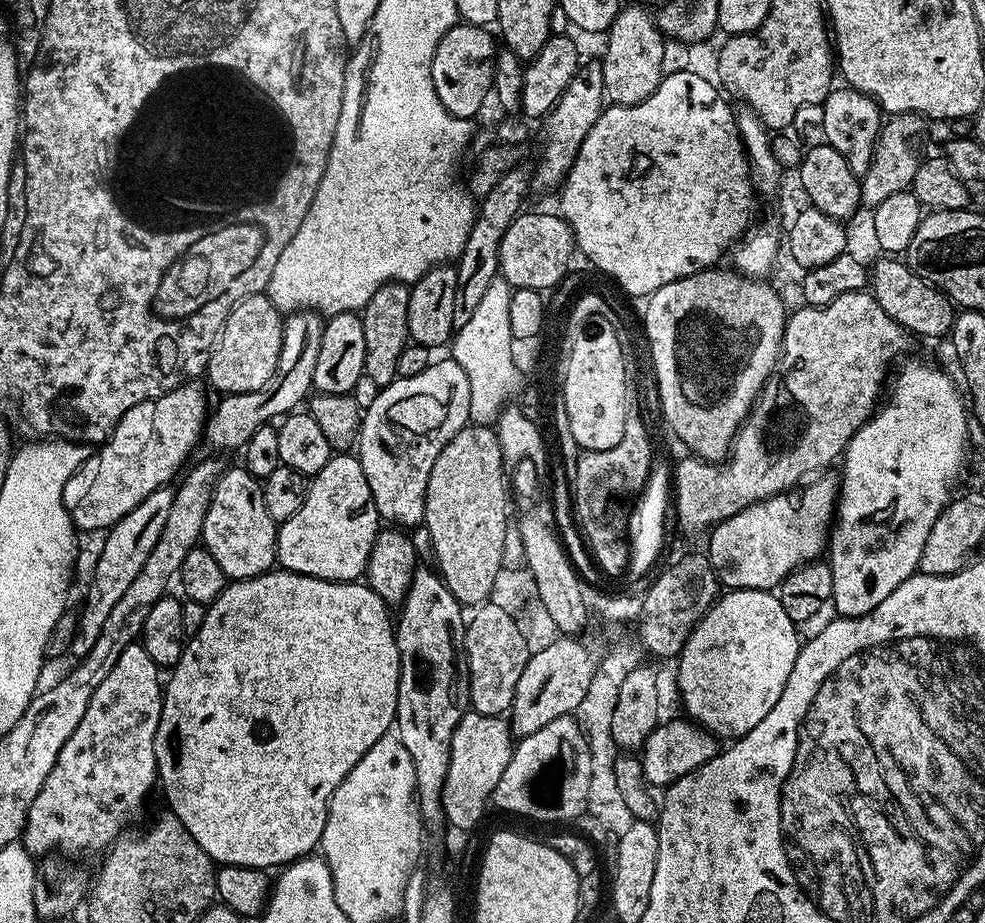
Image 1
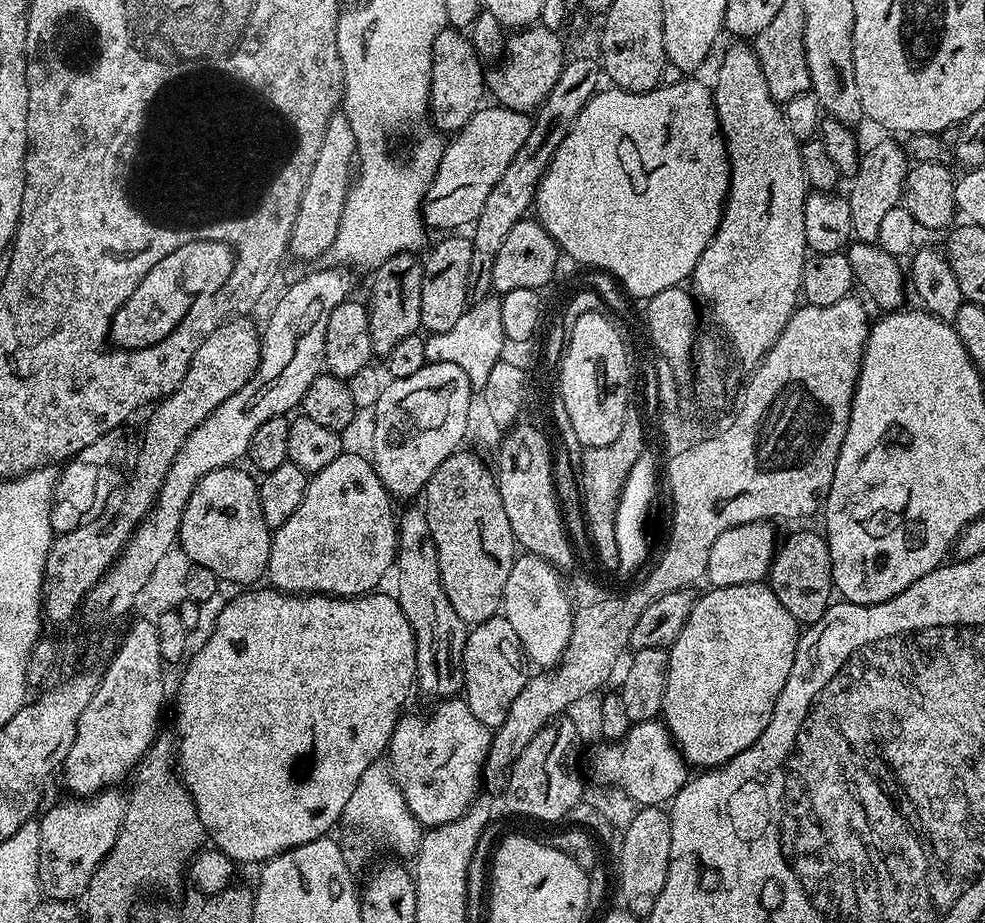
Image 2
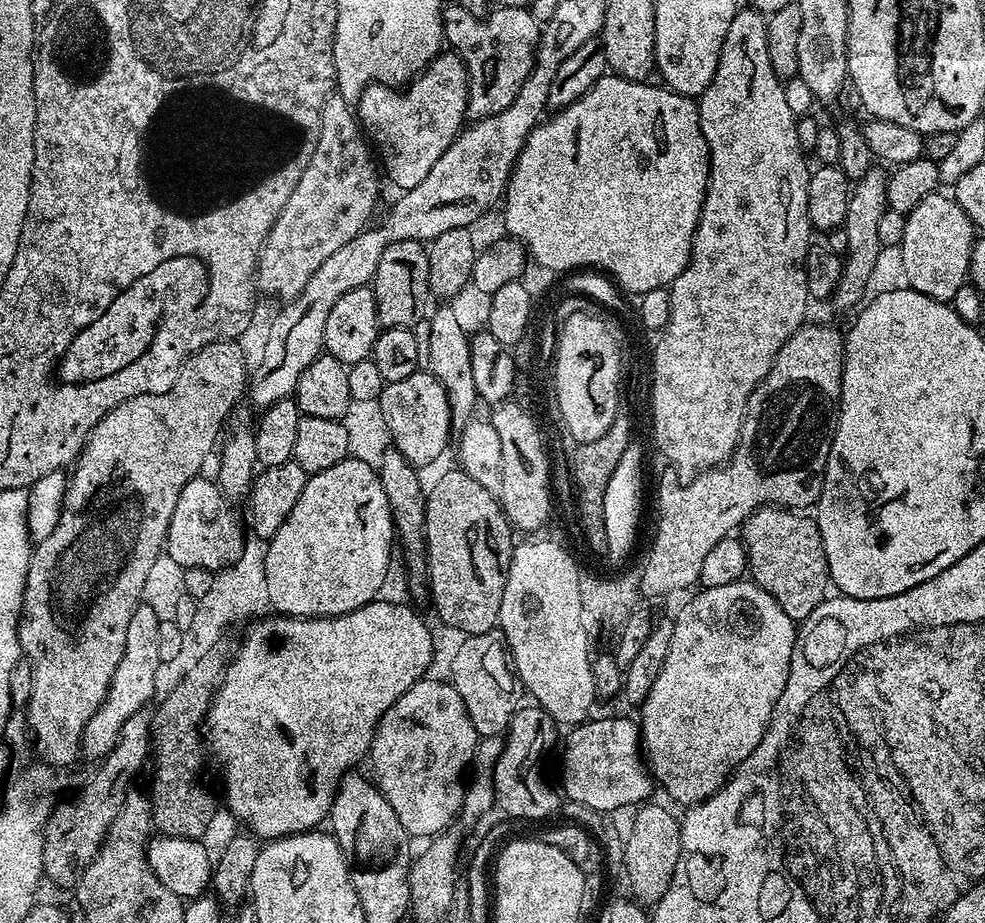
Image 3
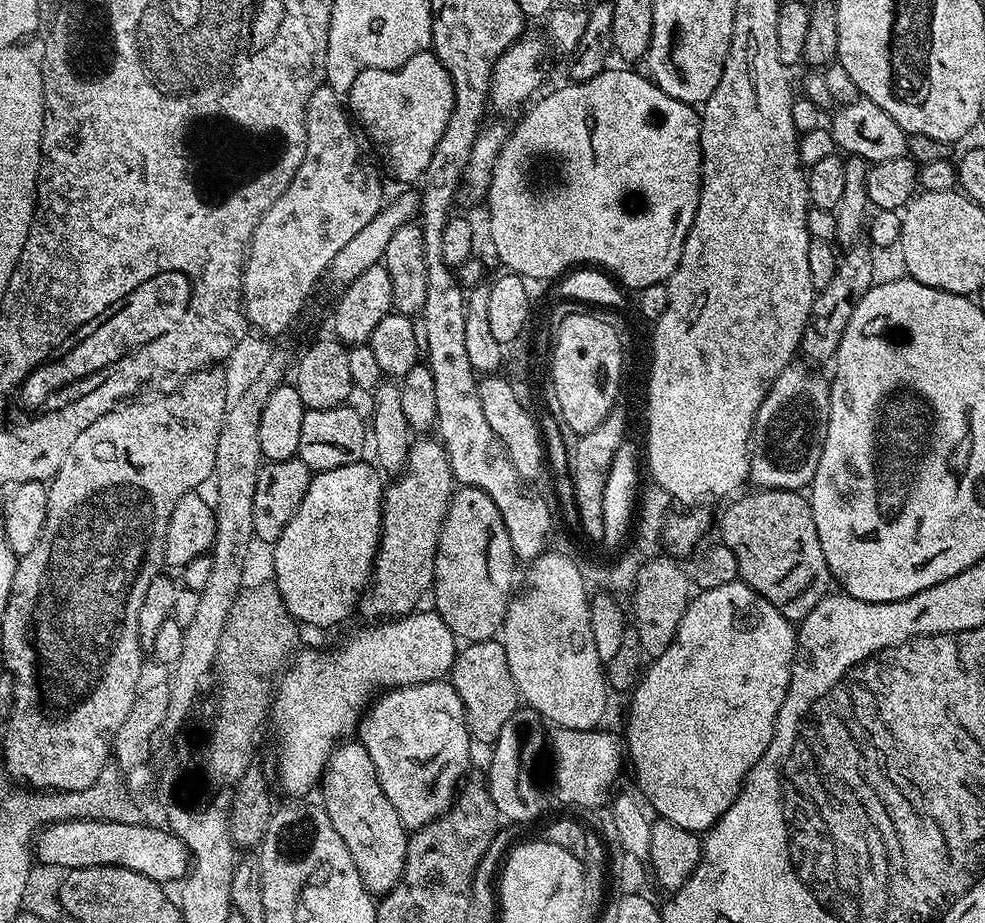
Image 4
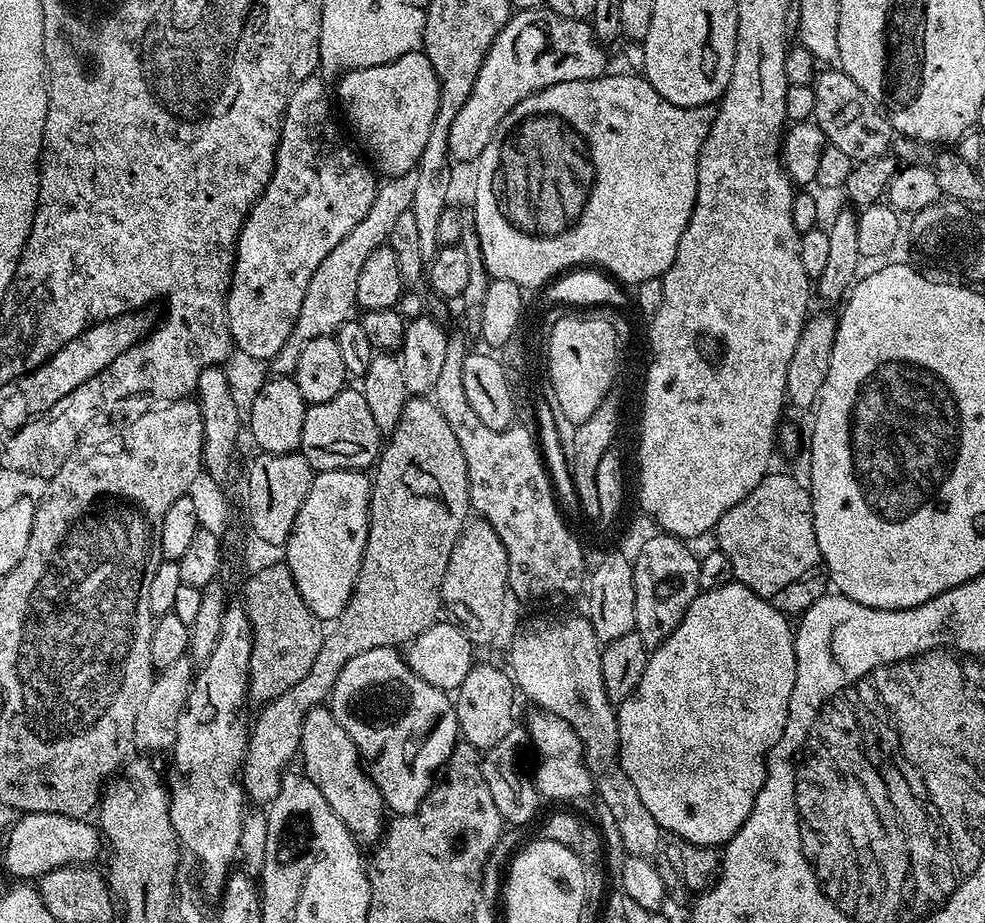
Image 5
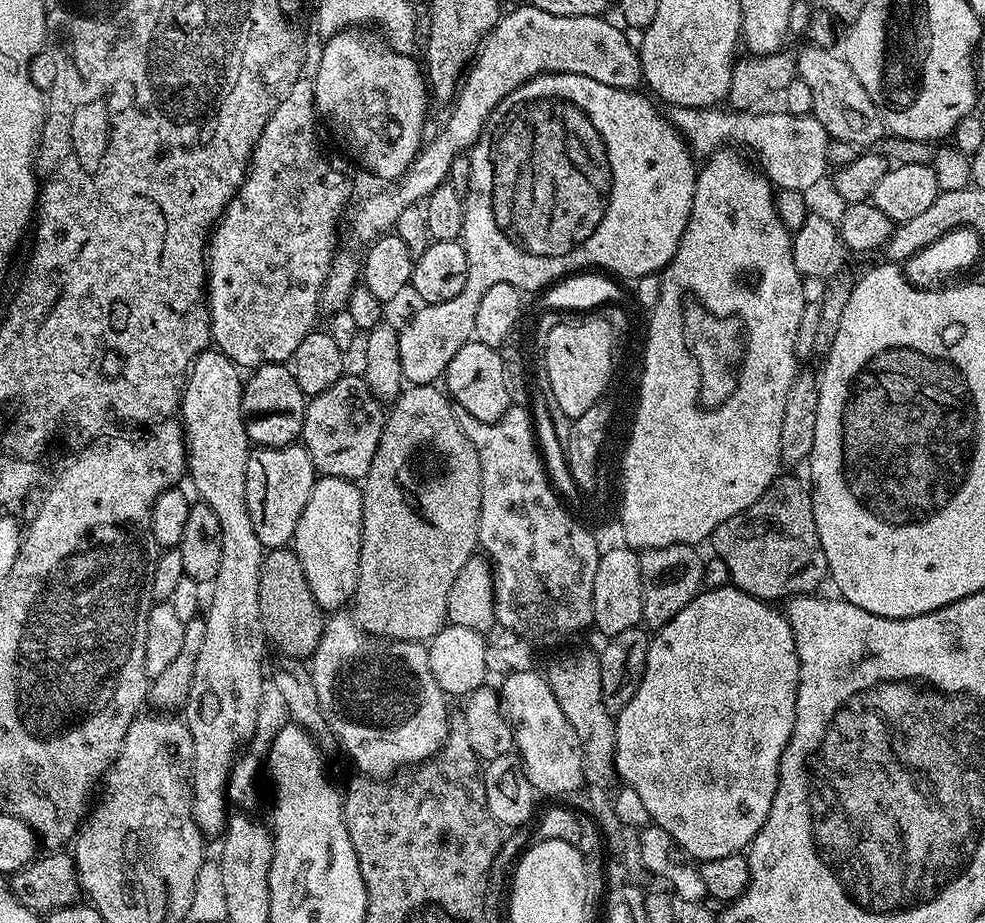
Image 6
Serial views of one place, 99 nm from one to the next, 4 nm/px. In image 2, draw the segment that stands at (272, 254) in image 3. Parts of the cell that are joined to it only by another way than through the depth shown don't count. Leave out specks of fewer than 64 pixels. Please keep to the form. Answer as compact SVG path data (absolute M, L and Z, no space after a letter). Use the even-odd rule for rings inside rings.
M336 111L330 118L326 128L326 138L322 138L322 150L318 150L318 162L308 175L306 190L302 194L302 202L294 230L290 234L288 251L300 260L316 260L320 255L331 253L332 243L340 229L342 210L346 206L348 189L352 187L354 173L358 168L356 155L356 139L350 122L343 111Z

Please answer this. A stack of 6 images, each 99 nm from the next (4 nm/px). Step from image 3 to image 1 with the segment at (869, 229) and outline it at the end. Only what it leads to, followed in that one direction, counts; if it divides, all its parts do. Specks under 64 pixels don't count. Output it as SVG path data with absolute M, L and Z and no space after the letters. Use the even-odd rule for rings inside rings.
M907 112L902 116L889 115L880 125L880 133L874 146L874 154L866 174L860 177L861 205L874 209L890 194L907 192L914 182L914 174L918 174L918 166L922 159L920 153L920 131L926 125L925 117Z

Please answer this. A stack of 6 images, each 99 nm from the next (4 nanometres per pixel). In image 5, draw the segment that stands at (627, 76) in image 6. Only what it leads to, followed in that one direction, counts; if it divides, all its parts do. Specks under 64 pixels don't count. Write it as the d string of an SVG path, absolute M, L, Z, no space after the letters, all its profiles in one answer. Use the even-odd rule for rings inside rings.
M547 6L513 11L498 38L494 38L486 58L482 58L478 78L474 78L474 90L470 90L470 98L462 102L462 110L458 110L450 126L449 157L468 165L479 160L502 118L518 102L530 98L530 94L558 82L593 80L605 75L608 56L604 50L605 45L596 39L587 19L559 16Z

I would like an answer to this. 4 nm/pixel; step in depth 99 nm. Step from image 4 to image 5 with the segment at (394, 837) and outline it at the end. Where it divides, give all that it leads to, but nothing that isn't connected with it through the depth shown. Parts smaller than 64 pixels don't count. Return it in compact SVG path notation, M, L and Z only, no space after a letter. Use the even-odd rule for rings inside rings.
M317 706L309 709L302 722L298 756L301 761L304 759L303 775L308 776L310 782L314 782L314 786L318 786L318 790L322 790L322 798L326 798L326 802L330 802L330 810L334 810L334 814L338 814L338 818L342 818L346 830L350 830L350 834L356 839L357 844L361 846L375 845L384 835L386 805L378 786L369 776L368 770L360 758L360 751L354 746L350 734L346 734L346 730L342 730L338 718L334 718L331 707Z

